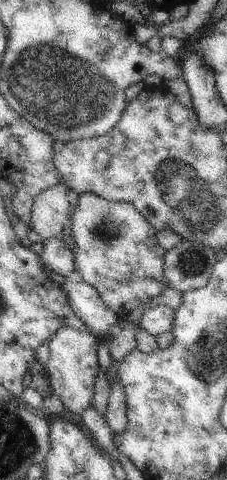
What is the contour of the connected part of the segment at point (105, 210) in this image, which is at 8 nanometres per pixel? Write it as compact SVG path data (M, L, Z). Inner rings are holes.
M84 192L78 196L77 204L70 213L74 246L74 264L101 297L114 310L123 323L131 322L143 309L149 306L151 298L159 296L168 287L164 279L166 250L159 244L158 230L133 206L121 201L110 201L95 193Z

